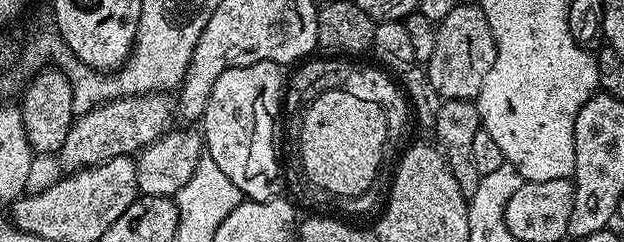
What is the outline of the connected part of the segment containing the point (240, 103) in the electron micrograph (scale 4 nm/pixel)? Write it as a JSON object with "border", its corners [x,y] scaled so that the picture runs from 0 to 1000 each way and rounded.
{"border":[[[417,252],[353,302],[321,496],[327,624],[389,810],[410,839],[441,818],[452,773],[446,624],[439,612],[439,488],[455,409],[452,293],[447,264]]]}

